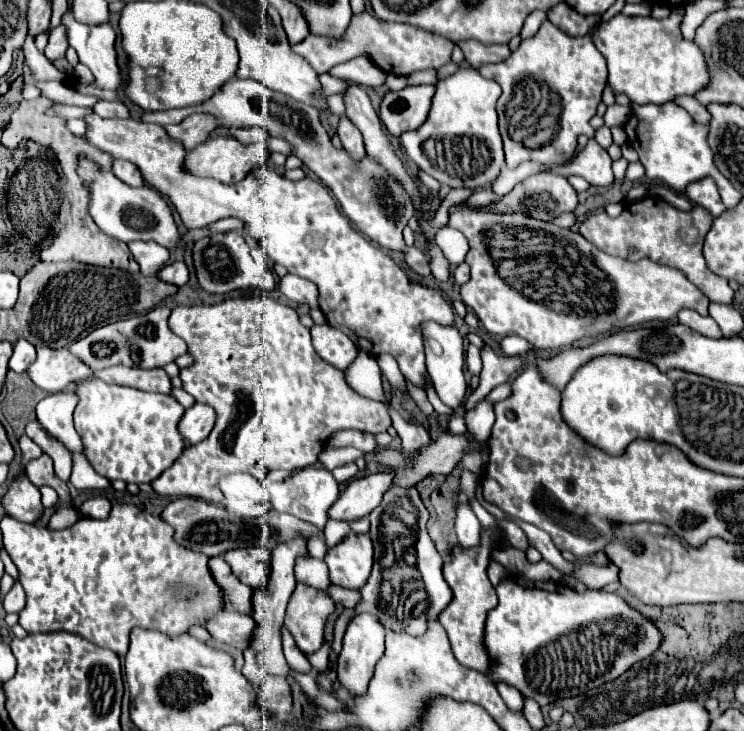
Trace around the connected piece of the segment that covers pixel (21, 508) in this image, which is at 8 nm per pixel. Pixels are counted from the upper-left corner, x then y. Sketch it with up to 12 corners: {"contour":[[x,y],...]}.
{"contour":[[24,470],[2,498],[8,516],[28,524],[44,512],[42,494]]}

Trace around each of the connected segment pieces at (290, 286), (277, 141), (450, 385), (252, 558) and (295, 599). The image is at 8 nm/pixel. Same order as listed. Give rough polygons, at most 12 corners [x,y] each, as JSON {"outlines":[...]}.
{"outlines":[[[286,274],[278,290],[292,302],[318,308],[318,286]],[[269,137],[268,149],[292,154],[292,147],[283,138]],[[422,324],[426,368],[440,400],[466,396],[458,328]],[[254,546],[228,550],[224,560],[252,590],[270,576],[270,552]],[[296,584],[284,626],[302,654],[324,640],[334,600]]]}

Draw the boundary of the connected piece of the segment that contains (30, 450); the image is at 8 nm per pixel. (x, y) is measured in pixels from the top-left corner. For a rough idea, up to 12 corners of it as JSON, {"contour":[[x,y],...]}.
{"contour":[[26,434],[20,436],[22,468],[42,456],[42,448]]}

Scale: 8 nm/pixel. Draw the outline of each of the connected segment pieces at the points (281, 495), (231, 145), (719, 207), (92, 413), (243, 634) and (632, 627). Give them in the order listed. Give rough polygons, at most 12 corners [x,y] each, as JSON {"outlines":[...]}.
{"outlines":[[[322,466],[270,484],[274,510],[322,530],[338,482]],[[214,136],[186,154],[184,172],[236,184],[268,158],[256,144]],[[712,178],[692,182],[686,198],[708,208],[712,218],[724,212]],[[80,382],[100,476],[150,484],[184,452],[174,396]],[[232,610],[206,618],[216,642],[244,650],[256,620]],[[506,578],[486,678],[548,706],[658,648],[620,596]]]}

